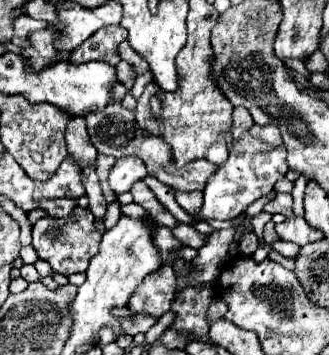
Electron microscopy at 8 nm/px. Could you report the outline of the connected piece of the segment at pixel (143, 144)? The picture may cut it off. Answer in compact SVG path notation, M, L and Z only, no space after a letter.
M119 102L107 104L103 110L97 110L97 112L89 112L85 116L85 120L87 120L87 130L89 130L91 144L97 148L97 152L109 154L109 156L115 156L115 158L135 156L135 158L143 160L149 176L155 176L159 182L171 186L173 190L203 190L207 178L217 168L215 164L211 164L207 160L195 160L195 162L191 162L183 168L177 168L173 164L173 154L171 154L171 148L167 146L167 142L161 140L159 136L151 136L141 126L135 126L137 122L135 122L133 112L125 110Z

